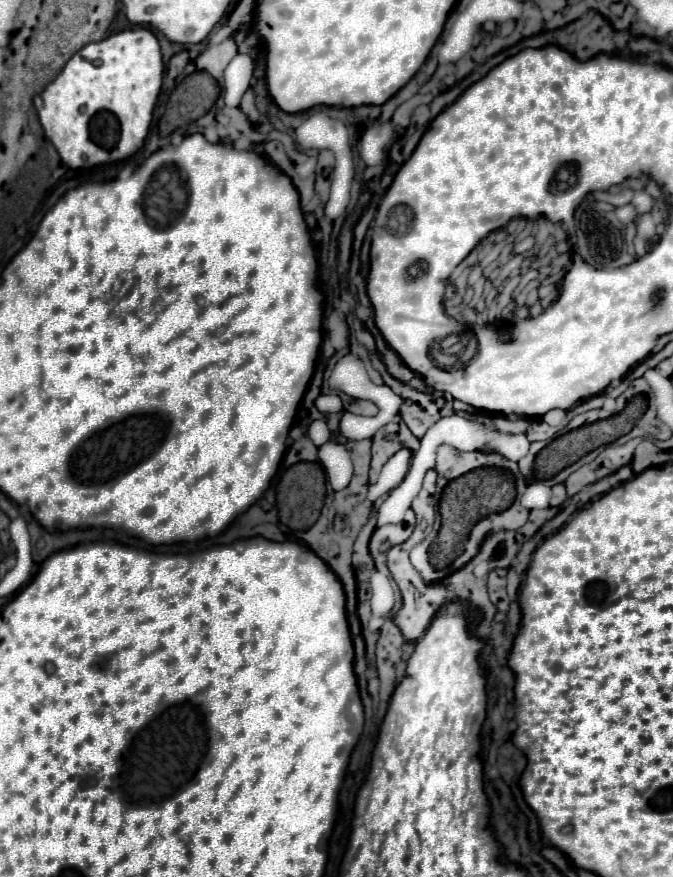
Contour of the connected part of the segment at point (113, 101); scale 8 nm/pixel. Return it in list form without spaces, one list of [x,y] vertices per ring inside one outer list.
[[[135,28],[111,34],[105,40],[85,44],[51,80],[41,94],[35,96],[35,108],[39,112],[45,136],[57,146],[61,160],[69,168],[91,168],[105,162],[115,162],[131,156],[143,146],[149,132],[153,110],[159,98],[163,82],[163,56],[157,36],[149,28]]]

